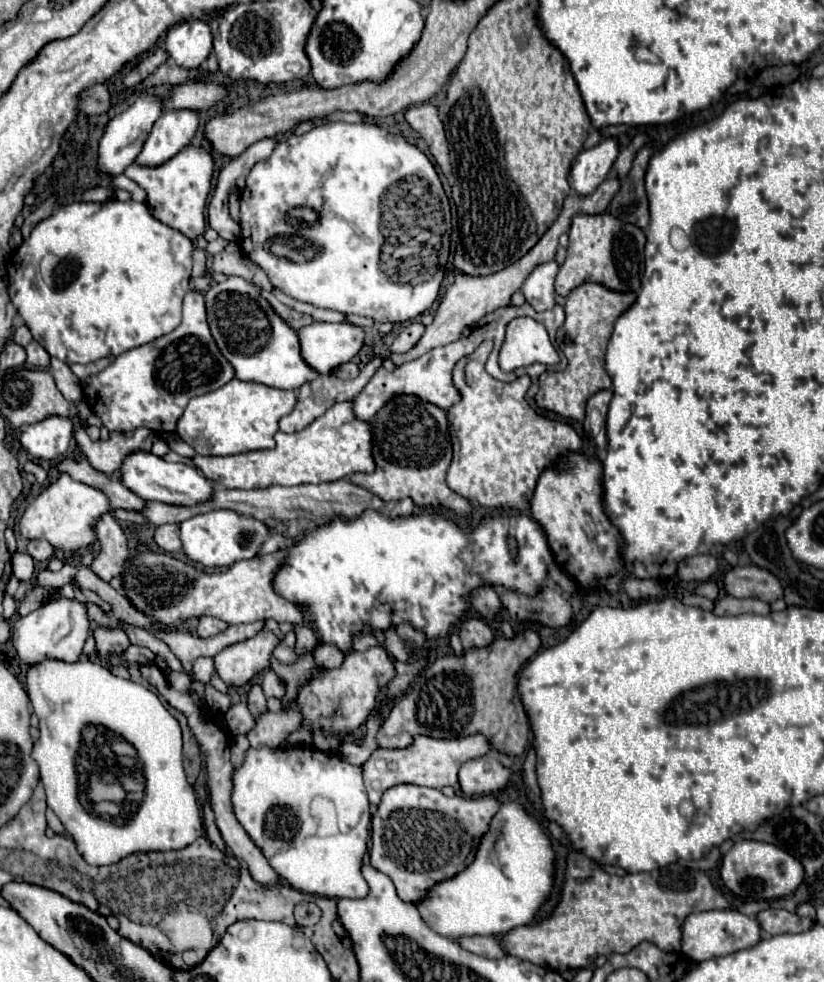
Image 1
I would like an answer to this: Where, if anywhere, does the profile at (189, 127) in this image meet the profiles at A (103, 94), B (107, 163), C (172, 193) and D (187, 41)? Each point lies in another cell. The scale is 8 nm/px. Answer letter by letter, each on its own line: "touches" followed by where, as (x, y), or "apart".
A: apart
B: touches (148, 134)
C: touches (162, 162)
D: apart

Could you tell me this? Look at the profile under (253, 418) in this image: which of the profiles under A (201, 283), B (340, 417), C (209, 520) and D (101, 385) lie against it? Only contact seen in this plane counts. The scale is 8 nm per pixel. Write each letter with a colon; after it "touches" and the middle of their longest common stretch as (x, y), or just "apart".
A: apart
B: touches (241, 452)
C: apart
D: touches (199, 395)

